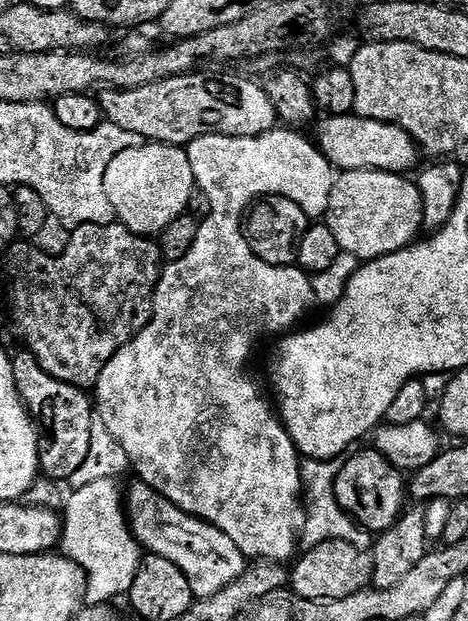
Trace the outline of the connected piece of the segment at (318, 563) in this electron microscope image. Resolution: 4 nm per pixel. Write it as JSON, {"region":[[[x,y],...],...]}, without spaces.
{"region":[[[327,540],[318,546],[308,547],[304,553],[291,566],[291,589],[298,598],[306,598],[312,602],[330,602],[370,589],[373,580],[373,555],[369,550],[355,548],[355,544],[347,544],[343,540]]]}

